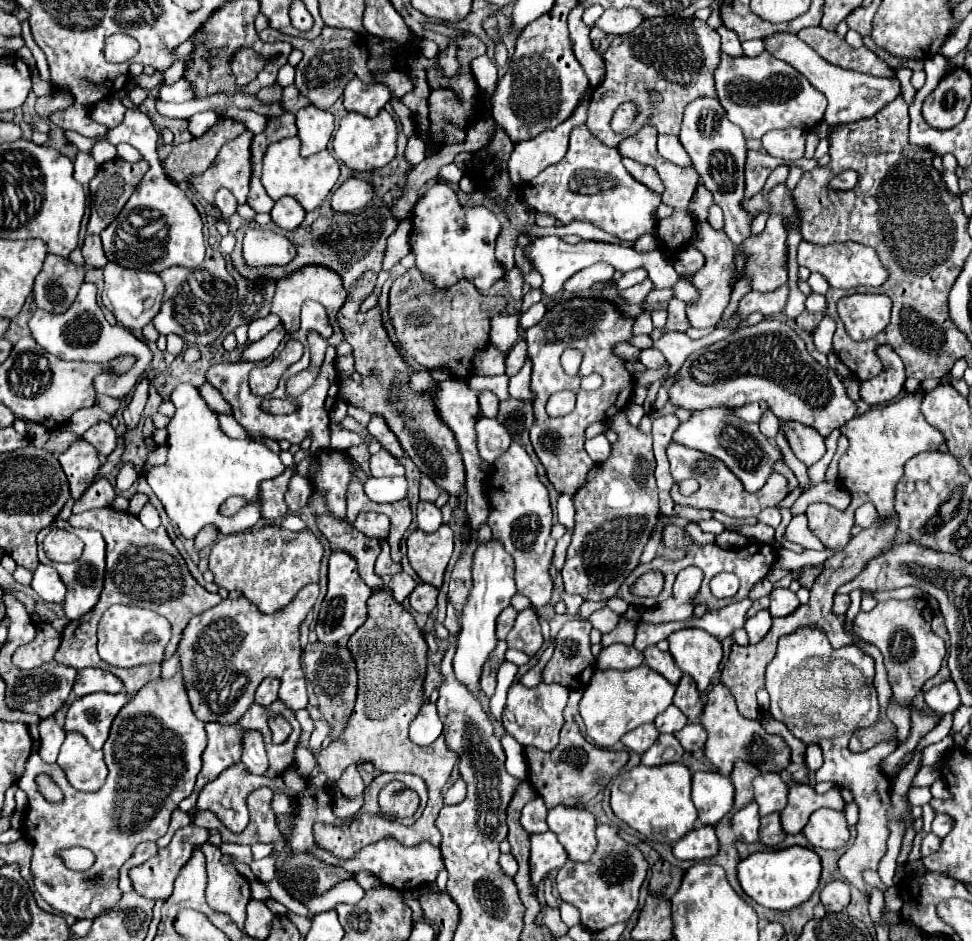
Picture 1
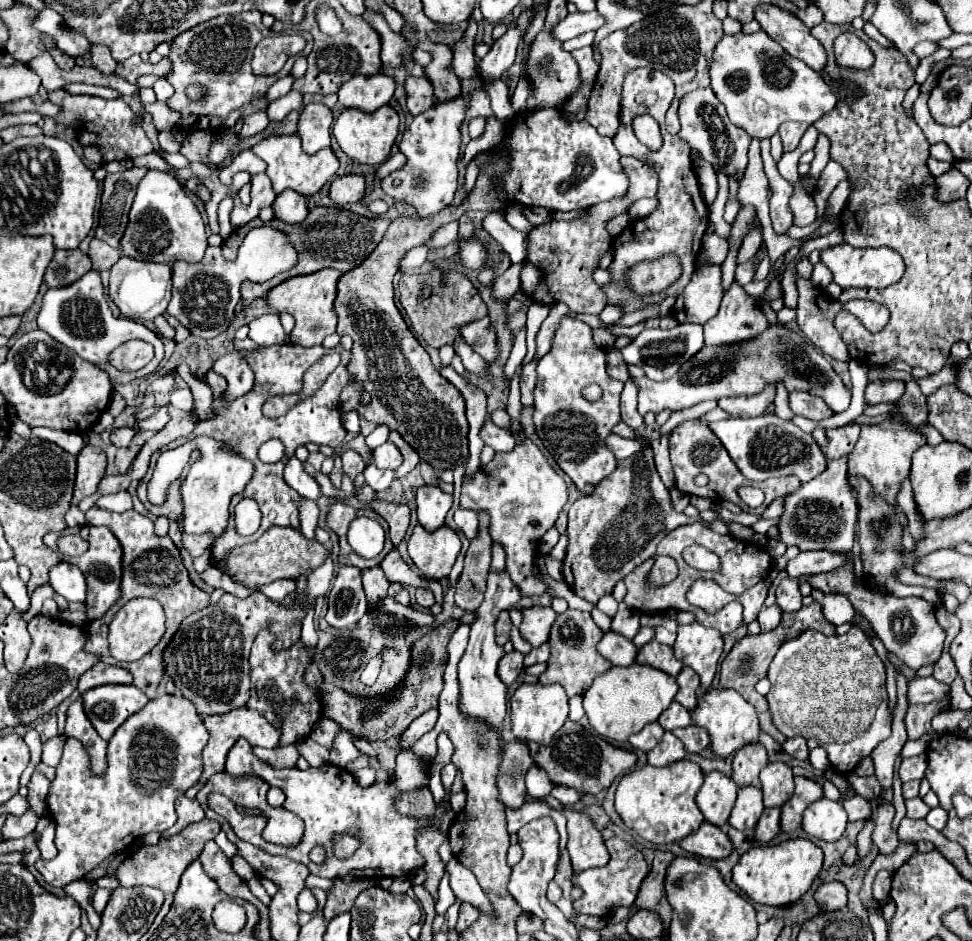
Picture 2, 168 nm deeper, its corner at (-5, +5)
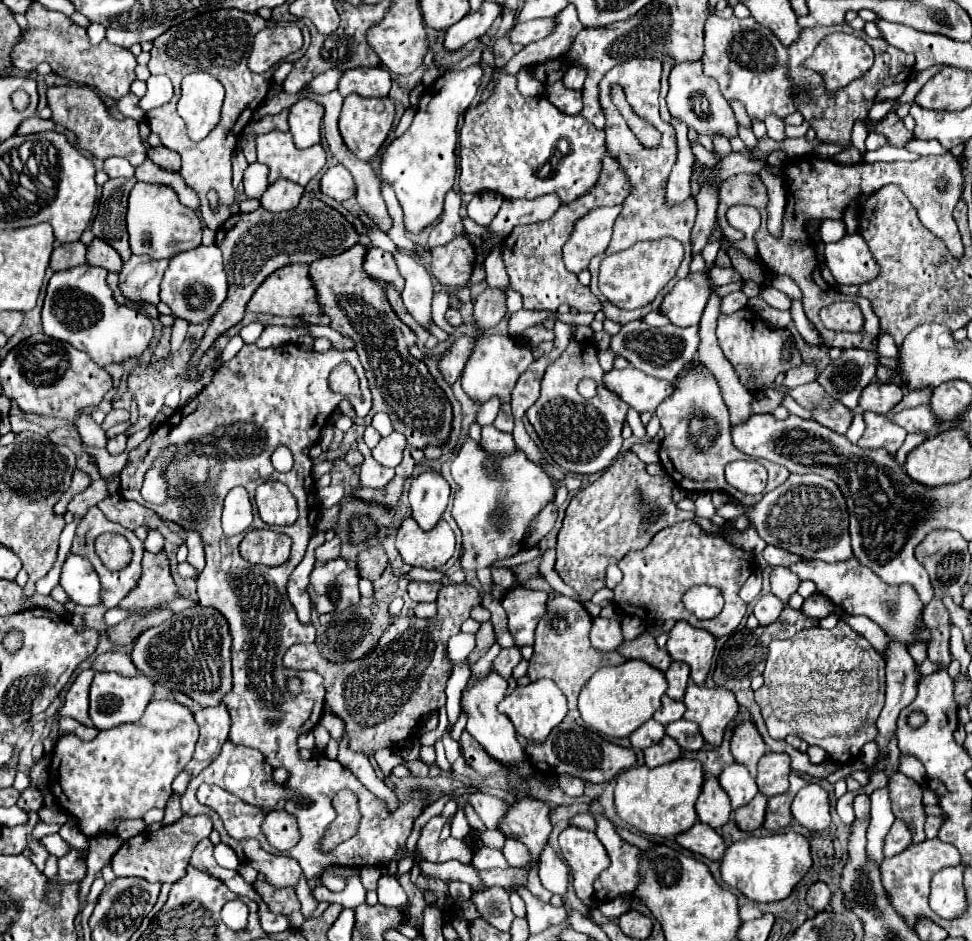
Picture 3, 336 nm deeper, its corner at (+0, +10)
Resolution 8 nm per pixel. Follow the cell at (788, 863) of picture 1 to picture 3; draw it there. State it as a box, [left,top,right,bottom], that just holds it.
[721,832,811,902]

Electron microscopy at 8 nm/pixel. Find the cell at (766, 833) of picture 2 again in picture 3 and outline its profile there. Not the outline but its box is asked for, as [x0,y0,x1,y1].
[735,794,767,832]

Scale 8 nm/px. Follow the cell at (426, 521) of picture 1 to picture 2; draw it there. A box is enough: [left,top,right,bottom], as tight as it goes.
[416,487,452,531]

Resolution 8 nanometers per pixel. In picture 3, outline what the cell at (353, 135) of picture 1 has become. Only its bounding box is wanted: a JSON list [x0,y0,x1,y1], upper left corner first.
[339,94,395,160]

